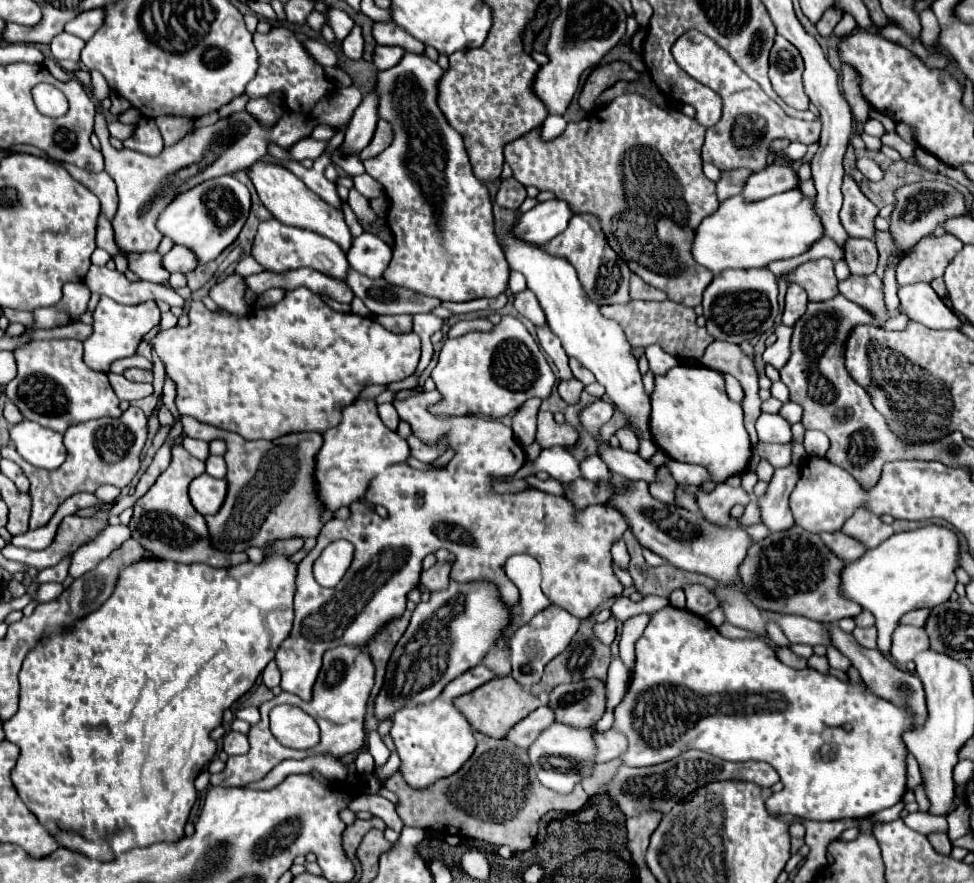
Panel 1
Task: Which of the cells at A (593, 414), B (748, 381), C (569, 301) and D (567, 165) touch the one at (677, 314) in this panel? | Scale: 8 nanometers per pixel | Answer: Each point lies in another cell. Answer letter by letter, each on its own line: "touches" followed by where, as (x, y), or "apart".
A: apart
B: touches (704, 350)
C: touches (618, 324)
D: touches (679, 303)

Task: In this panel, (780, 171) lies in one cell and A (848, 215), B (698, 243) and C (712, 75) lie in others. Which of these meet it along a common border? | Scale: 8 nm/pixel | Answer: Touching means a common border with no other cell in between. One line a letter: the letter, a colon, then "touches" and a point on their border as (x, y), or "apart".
A: apart
B: touches (766, 197)
C: touches (760, 170)

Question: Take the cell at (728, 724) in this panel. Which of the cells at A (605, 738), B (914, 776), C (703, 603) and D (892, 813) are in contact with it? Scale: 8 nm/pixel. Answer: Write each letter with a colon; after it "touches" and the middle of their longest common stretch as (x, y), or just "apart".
A: touches (625, 740)
B: touches (905, 770)
C: touches (694, 612)
D: touches (884, 809)

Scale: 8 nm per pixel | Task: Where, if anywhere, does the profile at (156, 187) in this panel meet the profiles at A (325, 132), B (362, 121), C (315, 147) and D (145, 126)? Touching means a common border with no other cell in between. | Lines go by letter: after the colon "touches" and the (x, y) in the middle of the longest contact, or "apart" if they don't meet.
A: touches (326, 124)
B: touches (352, 113)
C: touches (296, 141)
D: touches (143, 152)

